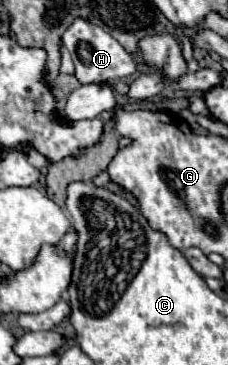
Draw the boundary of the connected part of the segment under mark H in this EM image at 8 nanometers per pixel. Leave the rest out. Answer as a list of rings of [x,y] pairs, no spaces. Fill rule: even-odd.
[[[75,18],[73,24],[65,30],[63,42],[67,50],[71,52],[71,58],[75,62],[75,76],[81,84],[91,82],[115,82],[115,78],[125,78],[137,70],[137,62],[133,54],[127,54],[123,46],[105,30],[91,24],[85,18]]]

